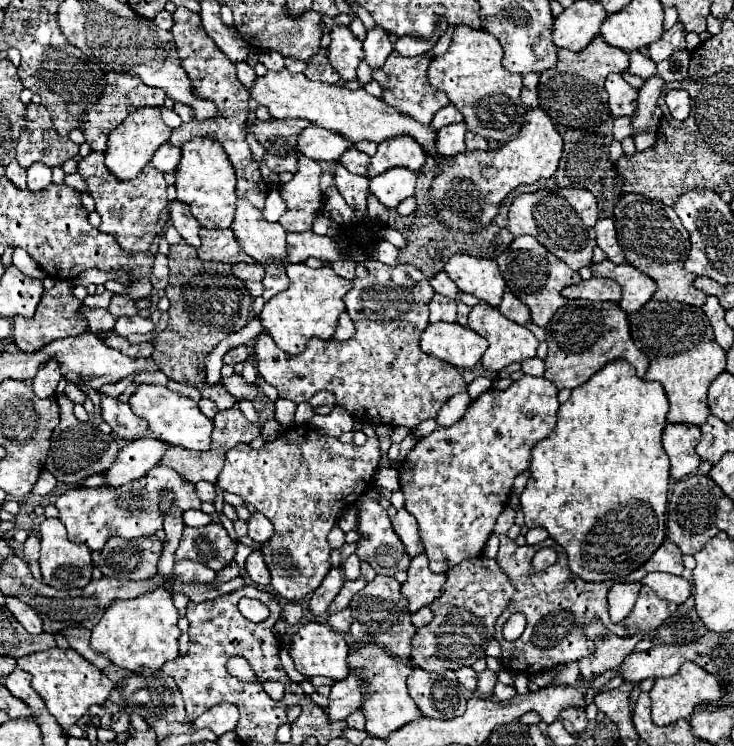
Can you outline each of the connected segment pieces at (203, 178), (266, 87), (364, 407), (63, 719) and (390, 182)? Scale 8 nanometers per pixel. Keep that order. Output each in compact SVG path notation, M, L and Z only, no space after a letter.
M191 139L181 147L183 155L175 173L177 199L189 205L193 217L207 229L225 229L235 217L235 169L223 153L223 145L215 139Z
M287 67L281 71L267 71L263 77L255 77L251 89L251 97L269 109L273 119L293 119L301 117L307 119L323 129L335 131L351 139L353 143L357 141L375 141L381 143L383 139L397 137L397 135L411 135L417 139L425 151L437 157L435 153L435 129L429 125L419 125L417 121L407 119L407 115L401 115L397 109L391 109L387 103L381 99L369 95L365 89L349 91L347 87L331 85L331 83L321 83L321 81L311 81L303 73L291 73Z
M367 259L359 263L359 269L353 279L353 289L345 295L347 313L355 321L357 333L349 341L335 341L335 339L311 339L303 353L289 355L281 351L273 339L267 333L261 333L257 337L255 345L255 359L259 361L259 373L263 379L273 385L283 399L291 399L295 403L309 401L317 391L327 389L333 391L337 397L337 403L341 403L355 419L365 423L387 423L387 425L403 425L403 427L417 427L423 419L435 419L443 403L453 397L455 393L461 393L467 389L467 383L463 381L457 367L433 359L431 355L425 355L419 347L421 333L429 325L429 309L427 303L433 297L433 289L425 275L415 269L413 265L395 265L389 267L381 261Z
M53 647L47 651L31 653L31 655L19 657L17 665L19 669L31 673L33 677L31 687L41 695L49 713L57 719L57 723L63 729L75 727L79 719L87 713L87 709L95 703L103 703L109 691L113 689L113 683L109 681L109 677L103 671L99 671L95 665L91 665L87 659L83 659L79 653L75 653L73 649Z
M393 167L387 169L381 175L371 177L371 193L377 195L377 199L393 209L397 207L403 199L411 197L415 193L415 183L417 183L417 173L405 167Z

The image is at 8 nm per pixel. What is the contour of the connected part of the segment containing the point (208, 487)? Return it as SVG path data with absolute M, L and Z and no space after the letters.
M197 483L197 493L199 493L199 499L201 501L207 501L207 503L215 503L215 485L213 483Z

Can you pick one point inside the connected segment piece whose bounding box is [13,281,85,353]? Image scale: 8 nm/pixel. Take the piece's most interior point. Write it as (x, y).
(56, 317)

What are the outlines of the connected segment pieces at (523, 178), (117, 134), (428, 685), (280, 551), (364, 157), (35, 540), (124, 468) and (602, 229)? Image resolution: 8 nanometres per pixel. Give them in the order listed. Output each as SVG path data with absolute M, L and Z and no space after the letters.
M529 109L525 113L521 131L515 139L499 147L497 151L473 151L461 153L453 161L439 157L441 169L431 185L429 203L439 207L441 219L465 233L471 233L487 225L501 205L501 201L523 183L535 183L555 173L563 153L563 137L555 129L551 117L543 109Z
M143 107L139 111L133 111L121 125L117 125L109 133L109 141L107 141L107 149L105 149L107 169L119 181L135 179L141 173L141 169L151 161L151 157L155 155L155 149L159 149L159 145L169 141L169 135L171 135L171 129L163 123L159 107Z
M413 667L407 687L421 713L433 719L451 719L463 715L469 697L459 685L455 671L429 673L421 667Z
M294 425L259 451L249 445L235 445L227 453L217 481L219 489L243 497L245 503L251 503L275 525L275 537L267 545L255 545L265 553L275 593L299 601L321 585L331 569L327 535L339 513L371 487L379 459L377 437L359 447L341 443L337 437L319 435L311 425Z
M355 147L347 151L347 155L341 157L341 163L355 175L367 175L367 167L369 167L369 155L357 151Z
M31 531L29 539L25 541L25 557L23 557L27 563L31 561L37 561L39 559L39 537Z
M139 437L135 441L129 441L119 451L119 461L115 461L115 465L107 471L105 485L119 487L129 483L131 479L143 477L151 467L155 467L163 459L167 449L169 445L165 441L151 437Z
M599 219L595 225L597 231L597 245L605 251L607 259L611 259L617 265L623 265L627 259L623 255L623 249L617 243L617 231L611 219Z

